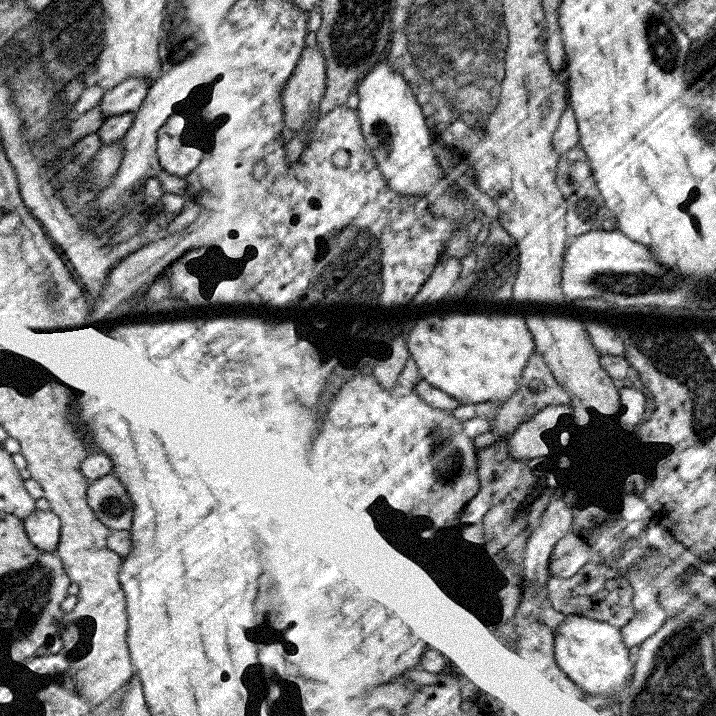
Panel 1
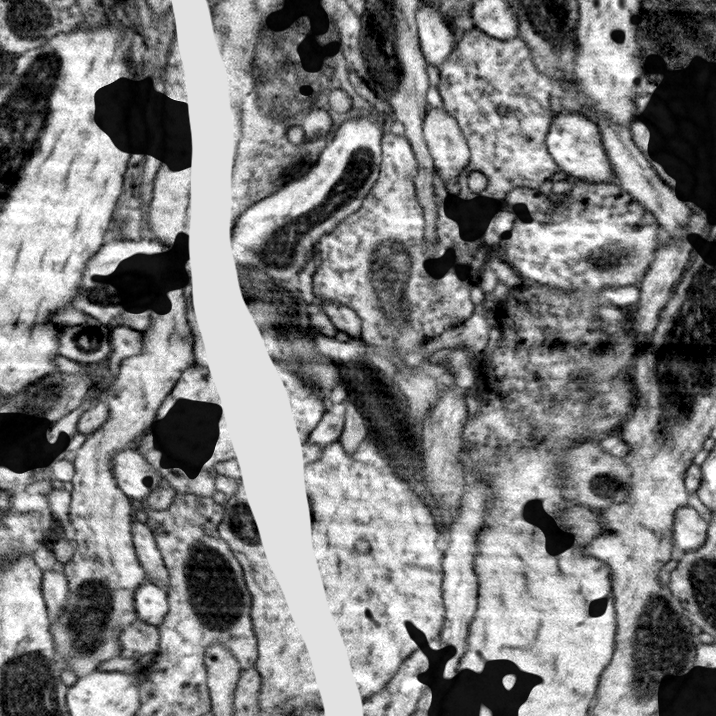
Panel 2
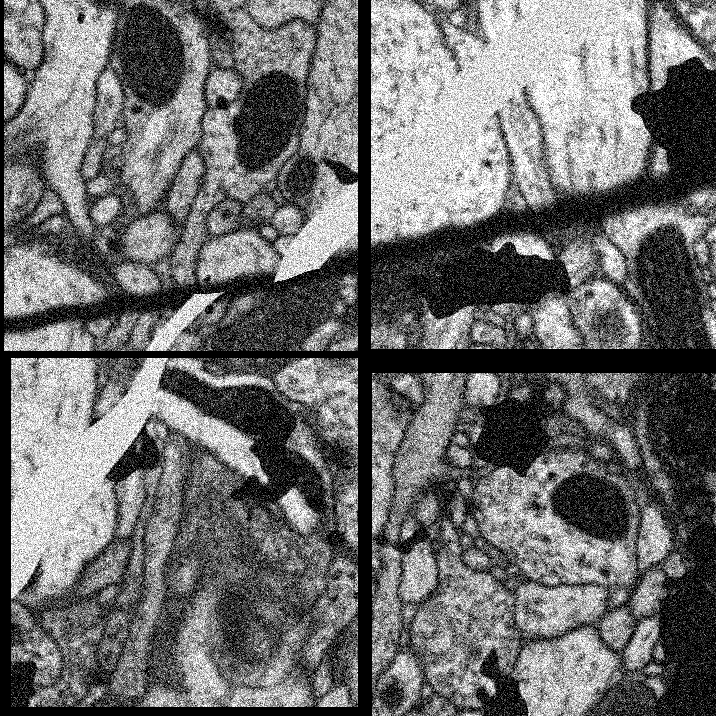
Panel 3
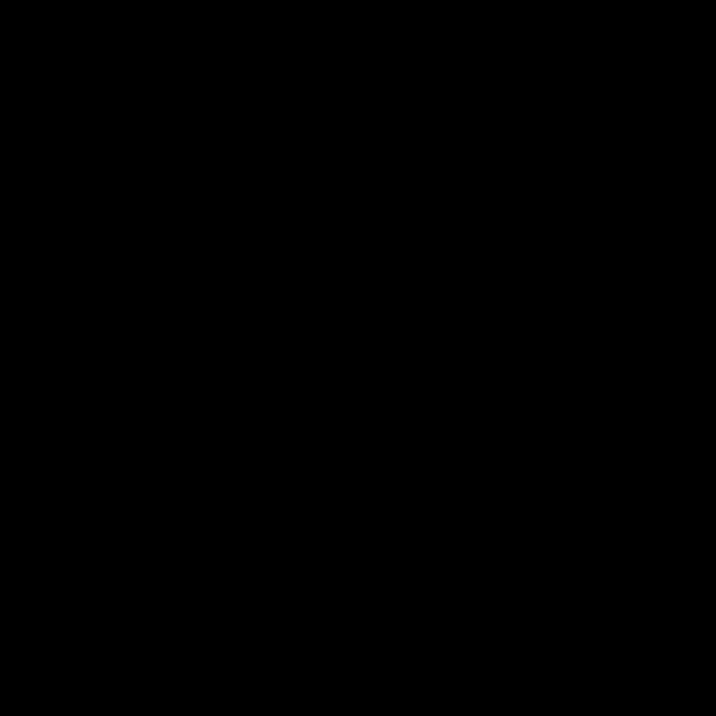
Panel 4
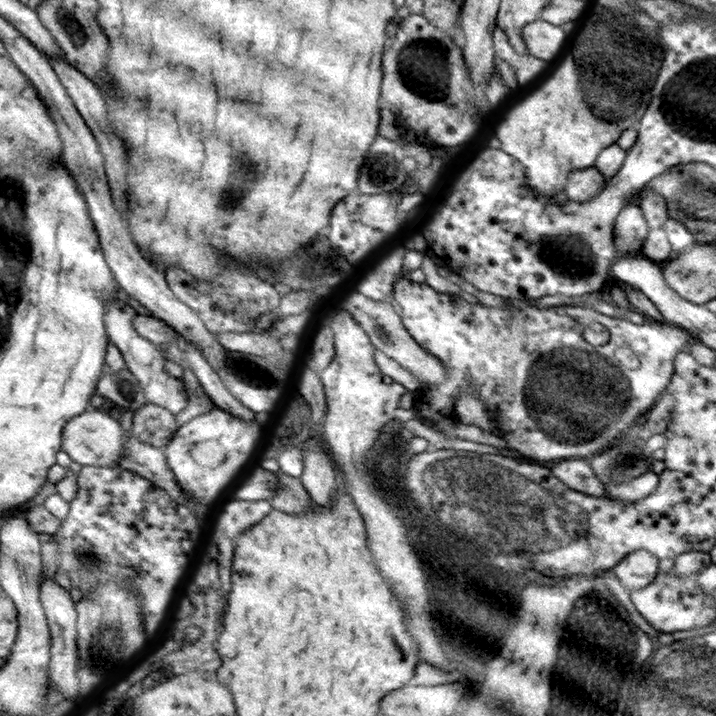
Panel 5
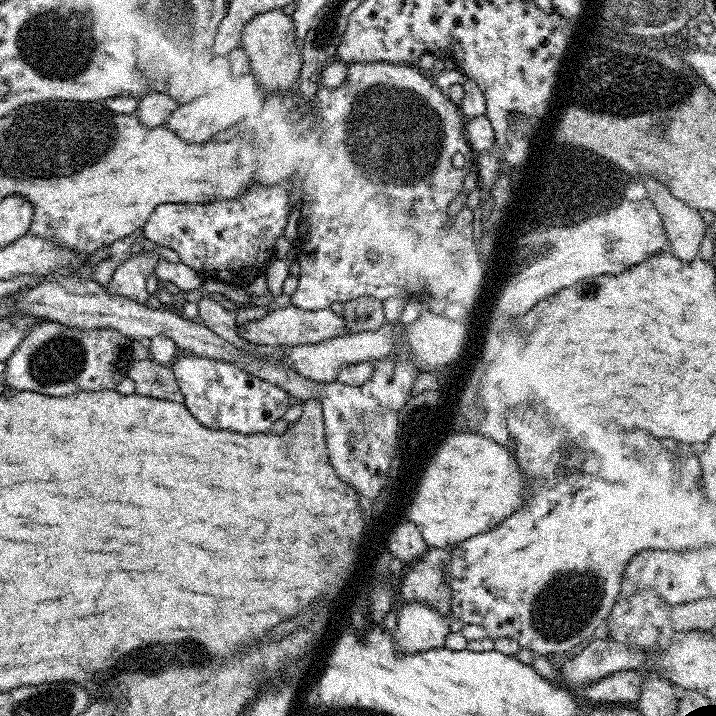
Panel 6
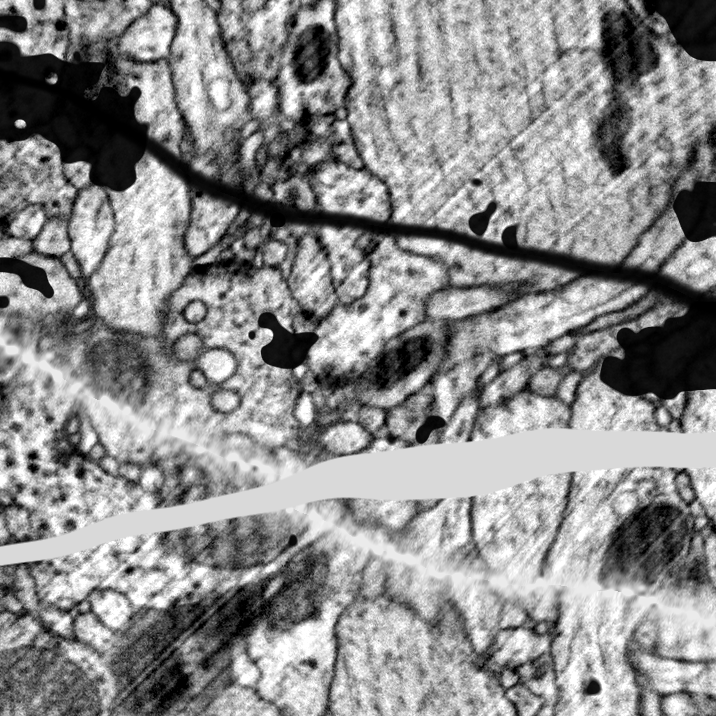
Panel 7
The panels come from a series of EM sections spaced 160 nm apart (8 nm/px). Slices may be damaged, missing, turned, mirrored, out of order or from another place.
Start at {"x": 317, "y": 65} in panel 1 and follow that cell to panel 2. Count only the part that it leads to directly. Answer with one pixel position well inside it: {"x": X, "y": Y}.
{"x": 442, "y": 136}

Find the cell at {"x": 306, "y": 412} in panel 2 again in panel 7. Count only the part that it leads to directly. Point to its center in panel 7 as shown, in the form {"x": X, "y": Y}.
{"x": 520, "y": 498}

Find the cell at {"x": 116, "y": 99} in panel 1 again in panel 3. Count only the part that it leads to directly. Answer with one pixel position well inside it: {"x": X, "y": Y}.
{"x": 639, "y": 651}

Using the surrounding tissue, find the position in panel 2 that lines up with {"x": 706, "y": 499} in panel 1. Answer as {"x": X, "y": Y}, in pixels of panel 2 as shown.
{"x": 1, "y": 548}

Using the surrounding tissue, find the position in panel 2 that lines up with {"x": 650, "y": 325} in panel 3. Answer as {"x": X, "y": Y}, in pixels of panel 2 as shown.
{"x": 651, "y": 411}

